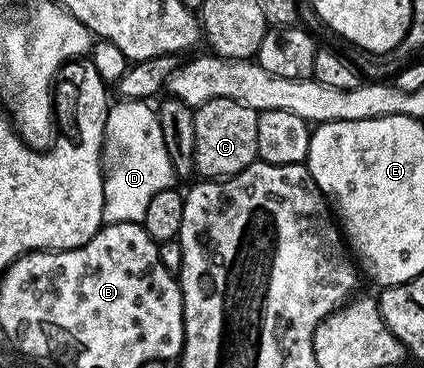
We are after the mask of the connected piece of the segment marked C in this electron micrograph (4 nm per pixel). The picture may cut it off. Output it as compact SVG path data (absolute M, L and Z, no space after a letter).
M215 99L206 101L194 111L195 174L216 181L237 175L251 163L257 162L258 113L238 101Z

